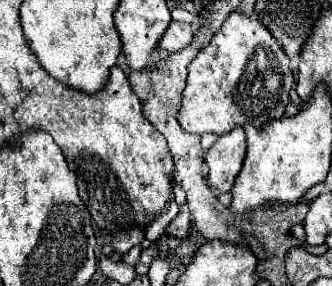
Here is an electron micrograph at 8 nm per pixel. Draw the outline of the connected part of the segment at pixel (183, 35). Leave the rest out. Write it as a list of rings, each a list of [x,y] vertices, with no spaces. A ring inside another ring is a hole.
[[[172,20],[166,28],[166,32],[162,34],[162,38],[158,40],[158,48],[168,50],[168,52],[178,52],[178,50],[186,48],[192,42],[192,38],[194,38],[194,32],[192,32],[190,24]]]

